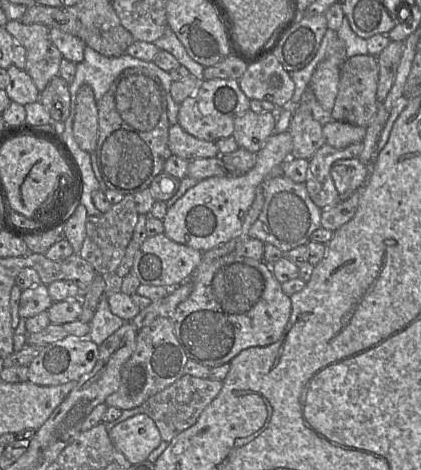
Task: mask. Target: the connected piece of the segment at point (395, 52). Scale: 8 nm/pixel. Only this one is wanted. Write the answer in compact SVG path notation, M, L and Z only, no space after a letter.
M391 41L376 59L379 64L377 100L383 102L391 90L402 58L405 41Z

